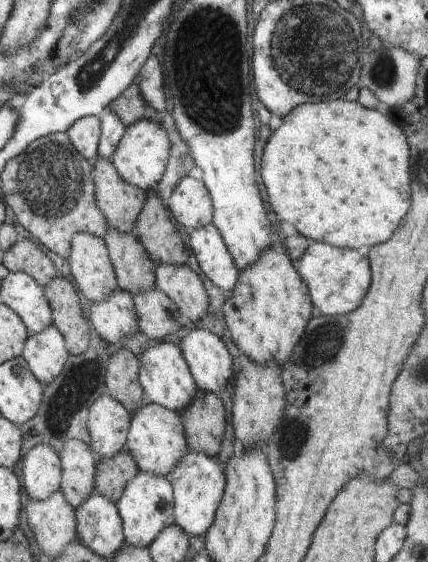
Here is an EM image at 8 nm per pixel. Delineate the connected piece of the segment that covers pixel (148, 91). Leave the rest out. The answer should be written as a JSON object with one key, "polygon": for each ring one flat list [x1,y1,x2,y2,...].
{"polygon":[[151,54,146,63,139,71,139,87,142,91,144,101,154,111,163,114,166,111,166,97,164,97,164,79,158,58]]}

